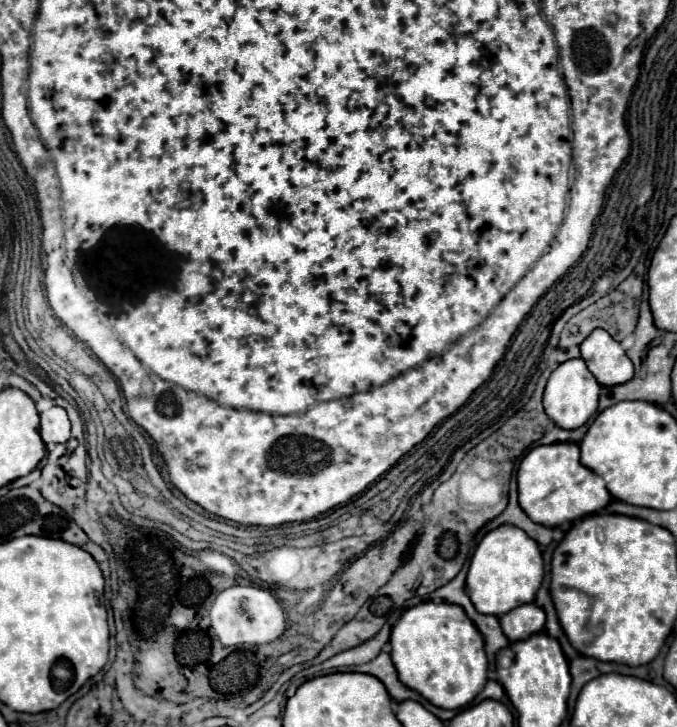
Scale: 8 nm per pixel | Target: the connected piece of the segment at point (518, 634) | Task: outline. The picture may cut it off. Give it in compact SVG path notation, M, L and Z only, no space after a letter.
M525 603L503 615L499 623L509 641L519 641L535 635L535 631L543 631L545 613L535 603Z

